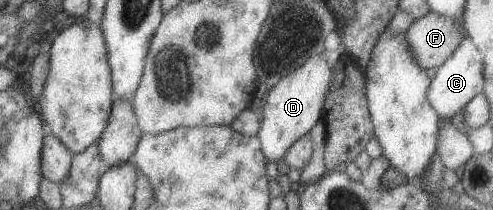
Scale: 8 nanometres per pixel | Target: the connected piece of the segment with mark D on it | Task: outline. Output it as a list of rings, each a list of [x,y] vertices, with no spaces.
[[[321,55],[311,56],[299,68],[277,81],[277,84],[265,94],[261,113],[261,128],[257,136],[267,160],[279,162],[287,149],[300,136],[309,133],[318,120],[323,118],[327,91],[334,77],[325,58]]]

